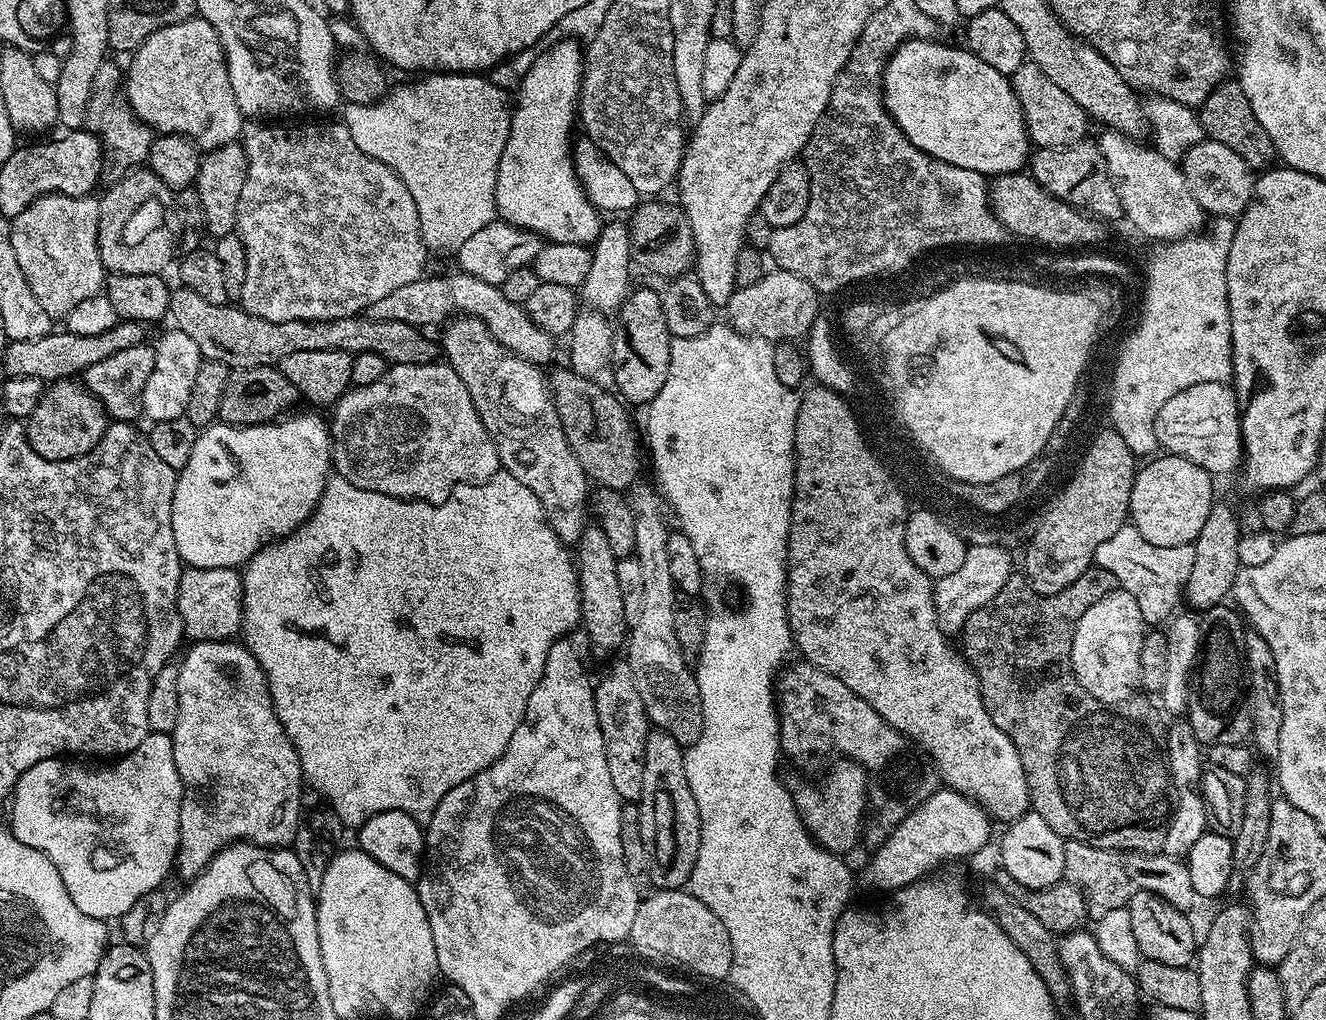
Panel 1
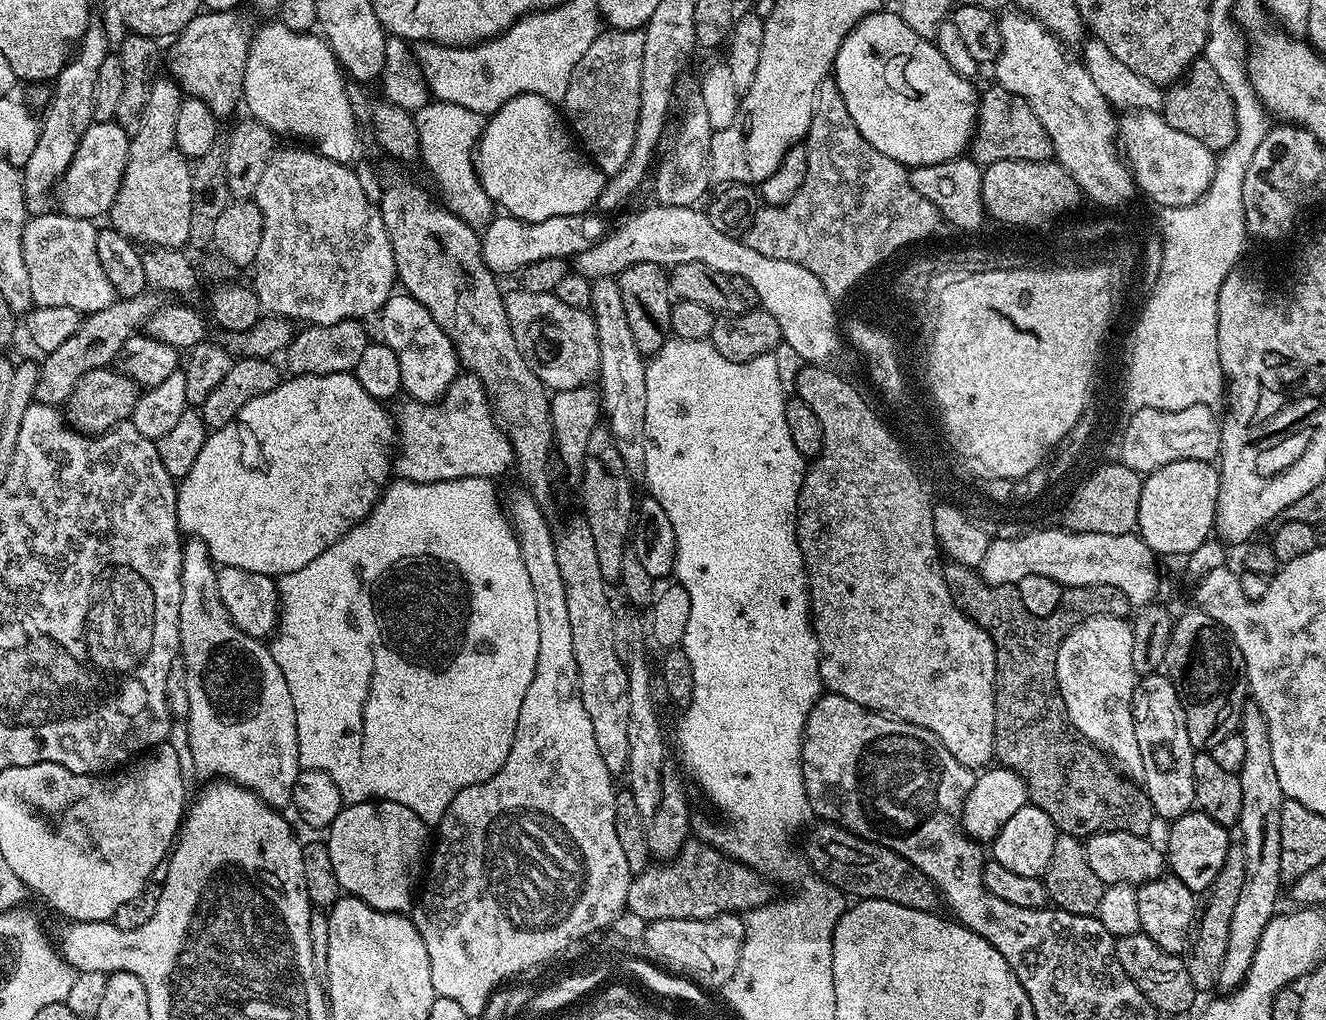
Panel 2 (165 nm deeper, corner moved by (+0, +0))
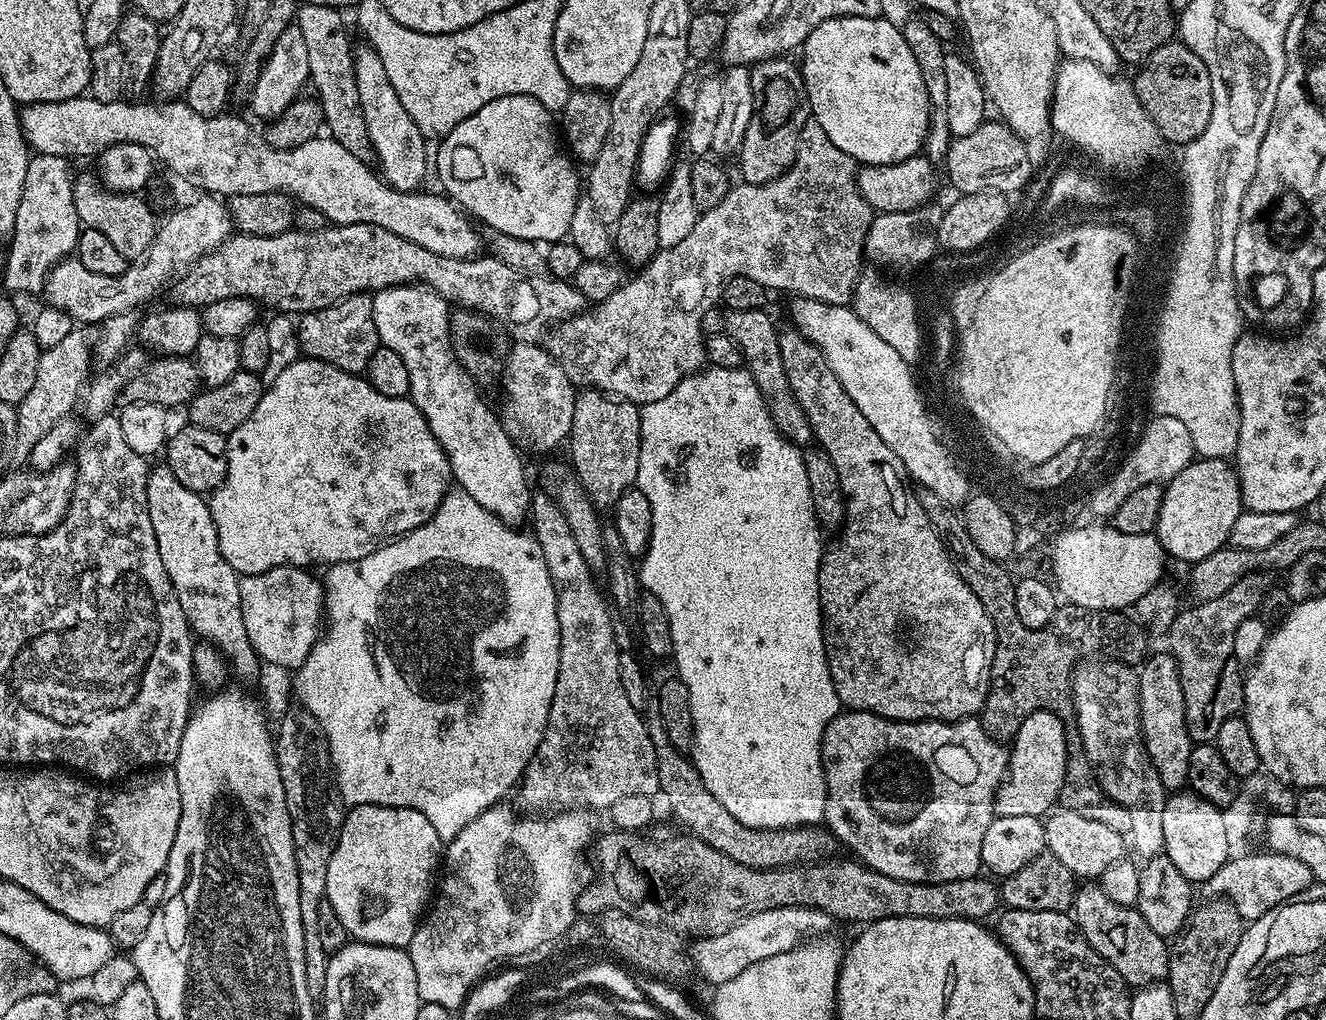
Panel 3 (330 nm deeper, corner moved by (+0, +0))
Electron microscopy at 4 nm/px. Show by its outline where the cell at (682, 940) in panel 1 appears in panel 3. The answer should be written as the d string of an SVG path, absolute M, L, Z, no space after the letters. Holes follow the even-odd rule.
M782 906L778 910L762 910L762 914L741 916L729 928L718 932L717 937L705 944L697 944L694 950L694 962L699 979L709 980L712 986L730 982L730 978L738 978L746 966L754 966L754 962L762 962L762 958L774 958L774 954L786 954L786 950L794 950L809 938L820 938L828 927L833 927L832 917L822 910L813 908L795 908Z

